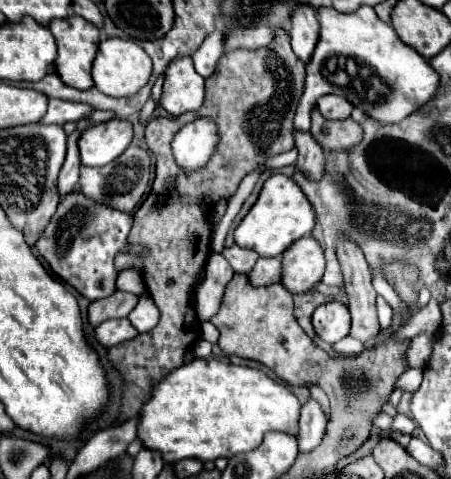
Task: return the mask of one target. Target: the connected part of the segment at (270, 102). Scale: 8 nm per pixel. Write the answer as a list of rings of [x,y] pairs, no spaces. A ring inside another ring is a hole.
[[[277,31],[275,43],[265,49],[241,49],[223,55],[215,73],[205,79],[205,101],[197,111],[179,115],[179,119],[157,117],[145,125],[145,141],[157,157],[157,169],[147,199],[133,211],[135,223],[127,243],[139,243],[147,253],[143,257],[131,253],[117,255],[115,267],[117,271],[127,267],[139,267],[143,271],[147,291],[161,311],[161,321],[149,333],[141,333],[109,349],[109,359],[125,377],[123,421],[139,413],[161,379],[181,367],[185,349],[193,347],[199,339],[199,319],[189,303],[189,295],[195,291],[195,281],[203,273],[211,241],[211,225],[207,213],[199,207],[199,199],[205,197],[211,203],[223,197],[229,199],[237,191],[239,181],[269,155],[293,149],[293,117],[297,101],[303,95],[303,85],[305,65],[293,55],[289,35]],[[197,117],[211,117],[219,127],[221,141],[215,157],[211,157],[205,169],[185,175],[171,155],[171,139],[177,129]],[[167,281],[173,281],[173,285],[167,285]]]

